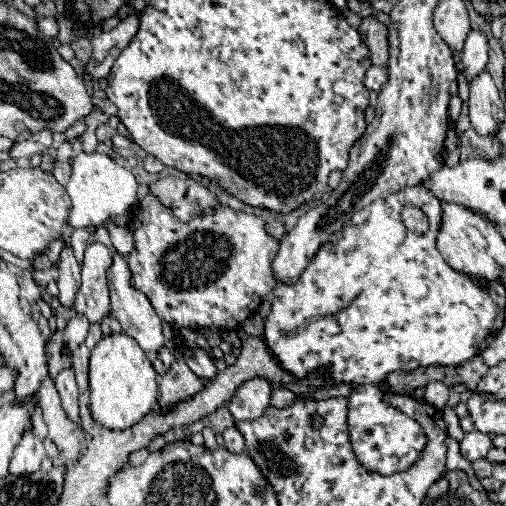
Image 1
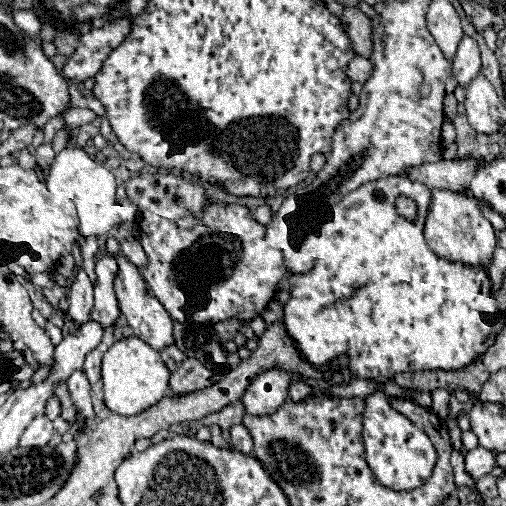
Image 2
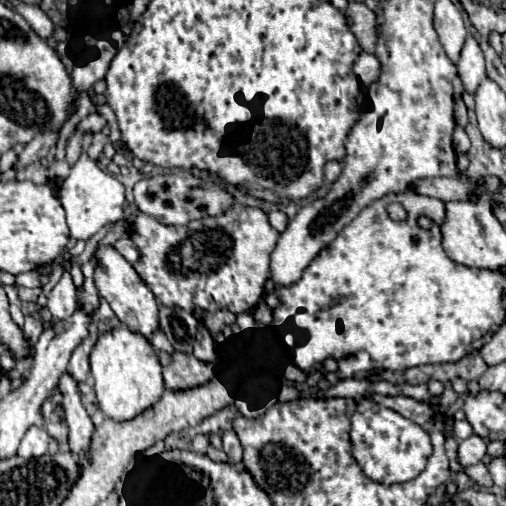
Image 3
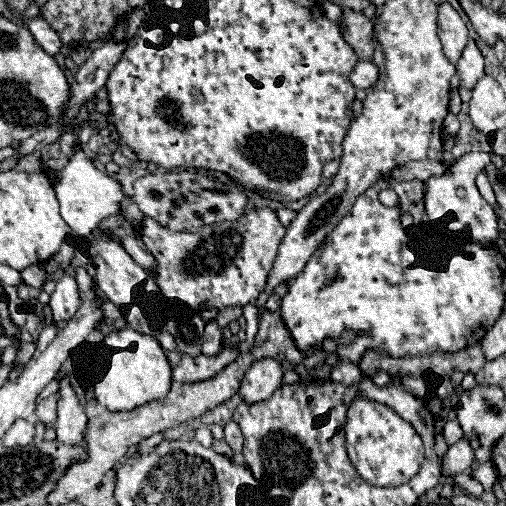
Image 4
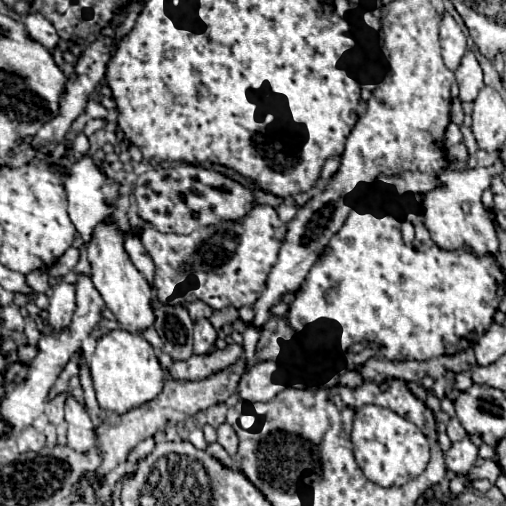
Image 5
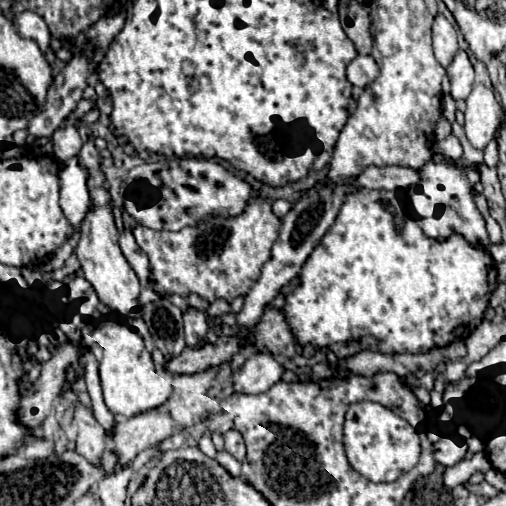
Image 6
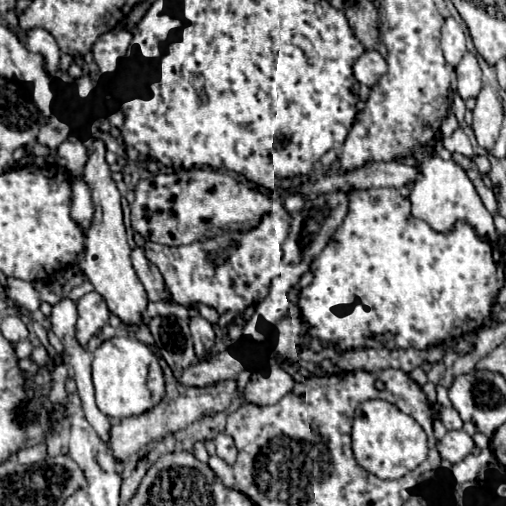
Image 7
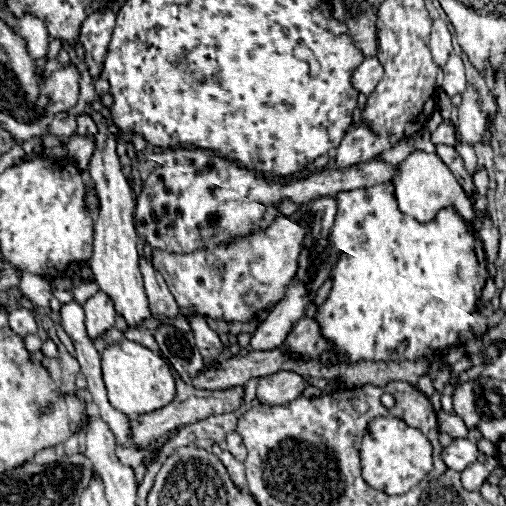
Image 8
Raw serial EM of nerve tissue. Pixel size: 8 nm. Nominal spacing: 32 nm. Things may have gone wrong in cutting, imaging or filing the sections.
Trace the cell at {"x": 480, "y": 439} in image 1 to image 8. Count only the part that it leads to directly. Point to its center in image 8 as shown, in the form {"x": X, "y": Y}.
{"x": 462, "y": 452}

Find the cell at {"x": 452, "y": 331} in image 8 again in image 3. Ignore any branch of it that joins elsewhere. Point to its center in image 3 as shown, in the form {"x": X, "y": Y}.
{"x": 407, "y": 308}

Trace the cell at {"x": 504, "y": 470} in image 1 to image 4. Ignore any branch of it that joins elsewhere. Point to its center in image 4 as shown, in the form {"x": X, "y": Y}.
{"x": 486, "y": 474}

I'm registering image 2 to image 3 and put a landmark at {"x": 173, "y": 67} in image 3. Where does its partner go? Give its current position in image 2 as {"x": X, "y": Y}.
{"x": 171, "y": 66}

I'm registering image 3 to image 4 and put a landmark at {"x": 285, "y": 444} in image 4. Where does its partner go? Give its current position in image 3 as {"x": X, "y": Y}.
{"x": 286, "y": 454}

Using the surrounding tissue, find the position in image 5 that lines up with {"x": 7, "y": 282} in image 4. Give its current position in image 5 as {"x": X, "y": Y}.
{"x": 6, "y": 286}

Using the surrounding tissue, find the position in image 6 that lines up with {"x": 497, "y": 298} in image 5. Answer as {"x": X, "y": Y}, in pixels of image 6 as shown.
{"x": 488, "y": 293}

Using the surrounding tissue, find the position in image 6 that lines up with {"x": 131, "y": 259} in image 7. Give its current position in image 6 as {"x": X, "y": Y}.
{"x": 122, "y": 246}

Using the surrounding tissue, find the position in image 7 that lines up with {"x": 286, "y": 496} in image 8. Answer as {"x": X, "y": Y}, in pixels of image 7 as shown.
{"x": 276, "y": 493}

